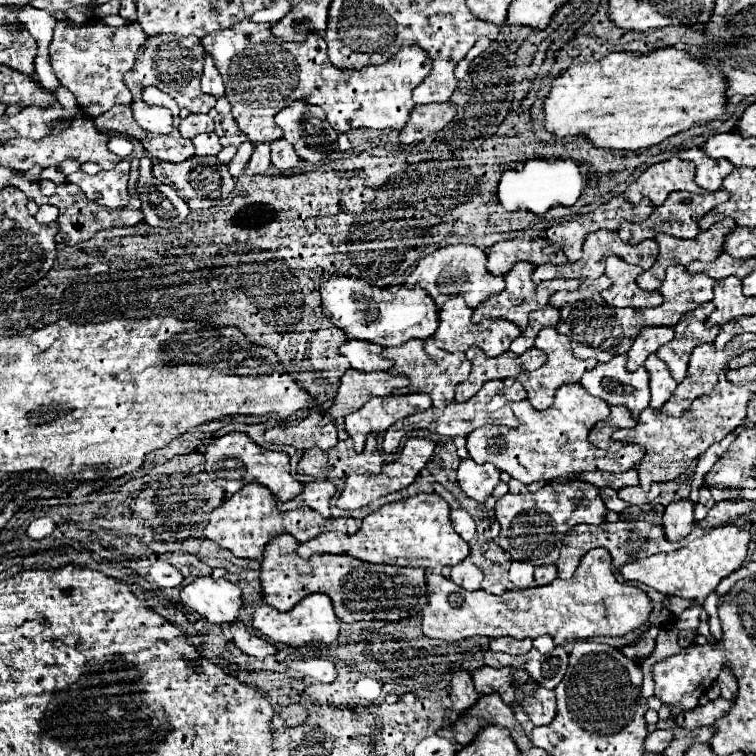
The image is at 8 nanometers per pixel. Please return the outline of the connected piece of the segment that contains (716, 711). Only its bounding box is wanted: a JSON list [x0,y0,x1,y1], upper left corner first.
[675,698,731,730]

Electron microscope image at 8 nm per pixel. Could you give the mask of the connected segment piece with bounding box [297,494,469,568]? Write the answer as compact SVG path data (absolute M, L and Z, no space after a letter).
M417 494L407 500L389 502L371 512L355 534L323 532L313 540L299 544L297 554L309 558L313 554L347 554L371 564L411 566L411 568L437 568L455 566L469 554L467 542L453 530L449 520L449 504L437 494Z

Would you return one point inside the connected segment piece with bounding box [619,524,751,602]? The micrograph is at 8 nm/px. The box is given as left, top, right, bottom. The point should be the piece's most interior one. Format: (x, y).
(693, 571)

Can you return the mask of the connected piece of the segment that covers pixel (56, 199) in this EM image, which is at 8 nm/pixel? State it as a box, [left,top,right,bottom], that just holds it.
[23,182,143,244]

